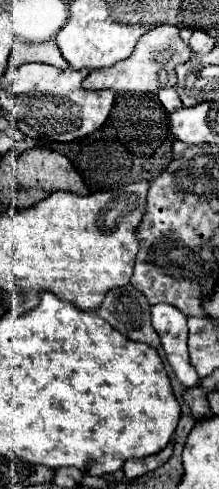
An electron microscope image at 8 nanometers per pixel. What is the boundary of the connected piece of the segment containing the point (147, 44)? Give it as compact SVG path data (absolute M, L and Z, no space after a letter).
M162 25L152 29L150 33L144 33L142 39L136 43L134 53L128 59L112 65L110 69L90 71L90 75L82 81L82 87L88 91L112 89L118 93L156 93L158 89L176 85L174 67L186 63L188 59L190 59L190 47L180 39L178 27Z

